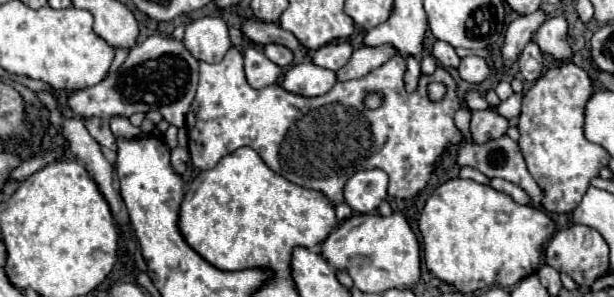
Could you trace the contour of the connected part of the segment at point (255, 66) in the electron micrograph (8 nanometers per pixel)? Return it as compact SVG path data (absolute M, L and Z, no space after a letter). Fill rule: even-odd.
M250 46L244 50L244 72L252 88L264 88L278 82L280 66L274 66L260 50Z

